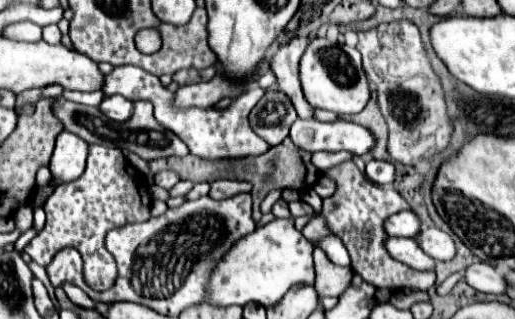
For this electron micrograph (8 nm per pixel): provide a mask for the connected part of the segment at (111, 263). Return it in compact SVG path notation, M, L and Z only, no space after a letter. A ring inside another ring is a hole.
M89 146L87 168L81 178L61 184L43 204L47 212L47 222L41 234L37 234L25 248L33 248L31 260L49 262L49 248L67 248L73 246L83 254L84 278L95 290L107 290L115 282L117 266L113 256L107 252L103 244L103 236L107 230L125 226L131 222L145 222L151 218L151 194L145 186L143 174L133 170L126 162L120 148L113 146Z

